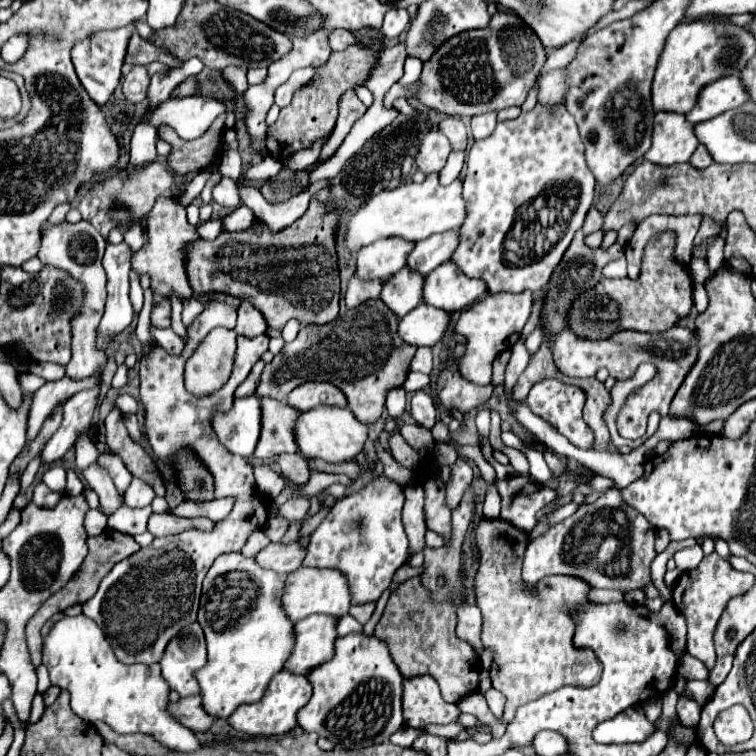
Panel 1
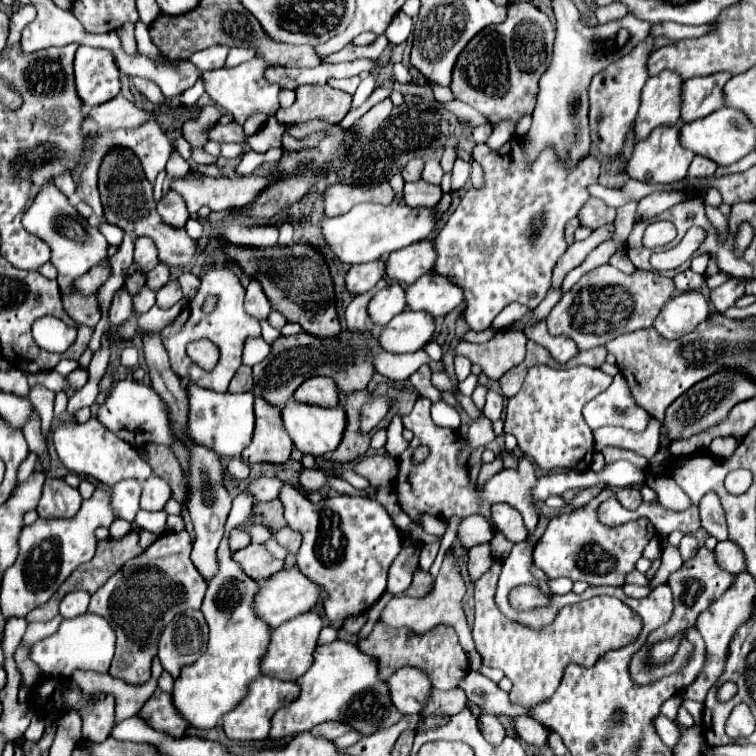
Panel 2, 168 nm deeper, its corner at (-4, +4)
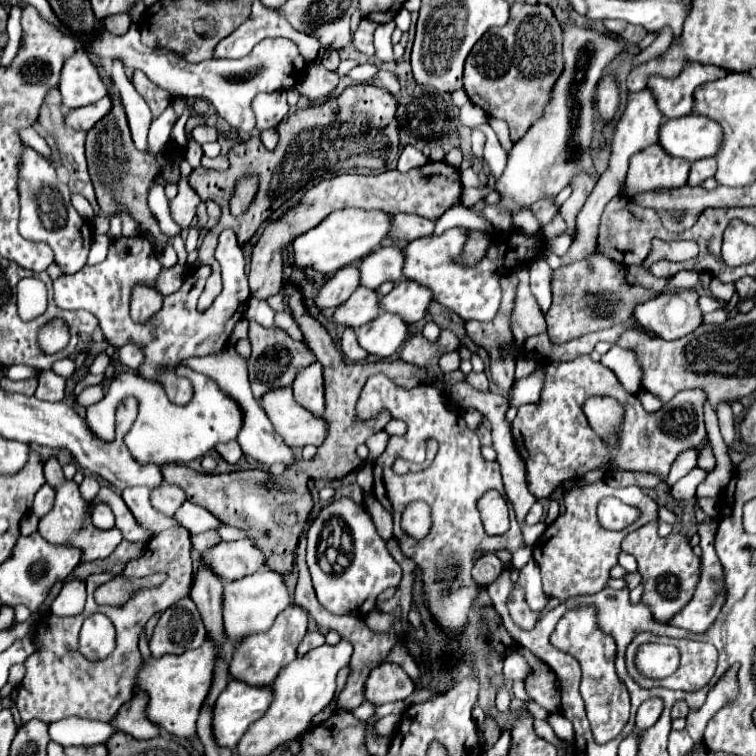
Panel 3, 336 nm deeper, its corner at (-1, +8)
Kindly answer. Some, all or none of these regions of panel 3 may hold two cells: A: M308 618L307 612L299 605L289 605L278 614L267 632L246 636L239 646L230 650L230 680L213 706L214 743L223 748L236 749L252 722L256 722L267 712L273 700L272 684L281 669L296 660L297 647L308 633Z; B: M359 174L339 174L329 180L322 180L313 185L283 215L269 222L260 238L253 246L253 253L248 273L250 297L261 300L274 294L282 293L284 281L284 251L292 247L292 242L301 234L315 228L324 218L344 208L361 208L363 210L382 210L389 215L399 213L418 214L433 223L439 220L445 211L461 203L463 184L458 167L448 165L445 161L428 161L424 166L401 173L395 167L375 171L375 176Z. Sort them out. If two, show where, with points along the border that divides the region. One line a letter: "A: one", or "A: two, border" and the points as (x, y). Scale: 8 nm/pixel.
A: two, border (230, 679), (239, 679), (251, 685), (268, 685), (271, 687)
B: one

